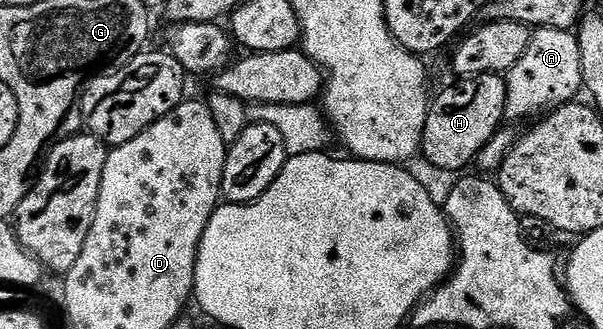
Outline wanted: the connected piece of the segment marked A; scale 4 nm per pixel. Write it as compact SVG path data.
M540 26L531 34L529 49L522 59L509 69L505 75L506 83L506 115L505 119L515 121L539 111L544 112L570 104L578 92L582 92L583 76L581 75L581 55L579 38L572 30L545 28Z

